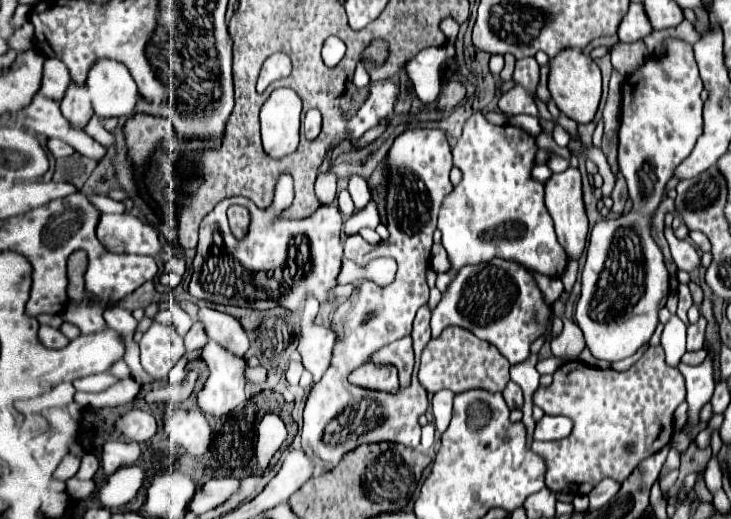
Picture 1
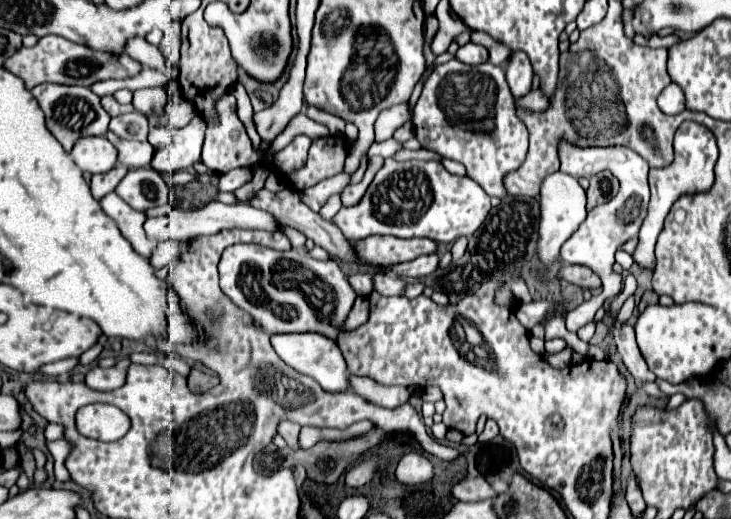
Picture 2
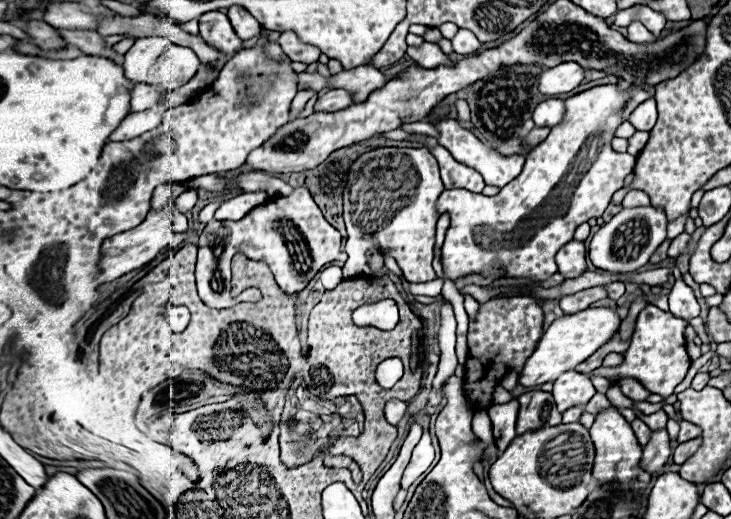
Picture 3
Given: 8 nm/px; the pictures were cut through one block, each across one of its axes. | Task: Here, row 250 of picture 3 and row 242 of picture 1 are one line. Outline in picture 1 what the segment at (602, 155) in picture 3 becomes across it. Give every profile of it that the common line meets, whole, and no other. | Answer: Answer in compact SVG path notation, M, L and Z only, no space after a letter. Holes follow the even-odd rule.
M474 112L462 128L462 136L458 138L452 156L454 166L462 170L460 184L444 198L440 210L440 232L442 244L452 262L450 274L454 276L466 264L488 262L494 256L502 256L506 260L514 260L532 268L540 274L558 278L566 268L566 252L558 244L552 218L544 206L544 184L532 178L532 166L536 158L536 138L524 132L518 126L494 126L490 124L482 112Z

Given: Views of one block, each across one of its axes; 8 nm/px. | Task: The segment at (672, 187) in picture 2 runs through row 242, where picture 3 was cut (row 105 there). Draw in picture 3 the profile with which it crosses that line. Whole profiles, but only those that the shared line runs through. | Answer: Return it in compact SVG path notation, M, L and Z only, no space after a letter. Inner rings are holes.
M648 98L642 104L638 104L636 110L630 114L628 122L636 130L650 132L650 128L654 128L654 124L656 124L656 102L654 102L654 98Z

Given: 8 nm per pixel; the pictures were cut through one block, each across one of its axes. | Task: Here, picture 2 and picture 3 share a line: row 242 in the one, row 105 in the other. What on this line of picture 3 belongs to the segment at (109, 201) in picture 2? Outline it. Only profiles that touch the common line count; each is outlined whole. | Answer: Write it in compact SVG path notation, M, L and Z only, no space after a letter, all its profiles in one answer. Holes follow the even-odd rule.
M136 84L132 90L132 100L130 100L130 112L142 112L158 104L162 96L160 86L148 86L148 84Z

